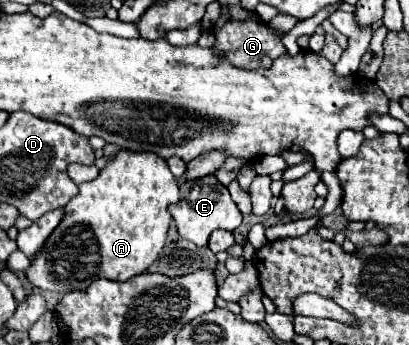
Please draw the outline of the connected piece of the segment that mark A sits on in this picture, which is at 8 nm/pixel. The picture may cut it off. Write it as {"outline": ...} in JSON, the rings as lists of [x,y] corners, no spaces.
{"outline":[[[118,150],[118,154],[102,168],[98,178],[84,182],[78,188],[80,192],[66,204],[60,228],[52,232],[44,252],[40,252],[40,256],[36,256],[32,266],[26,270],[30,282],[40,290],[72,292],[88,288],[98,278],[124,282],[136,274],[144,274],[164,248],[168,226],[172,222],[168,206],[180,200],[178,180],[170,172],[166,160],[154,152]]]}

